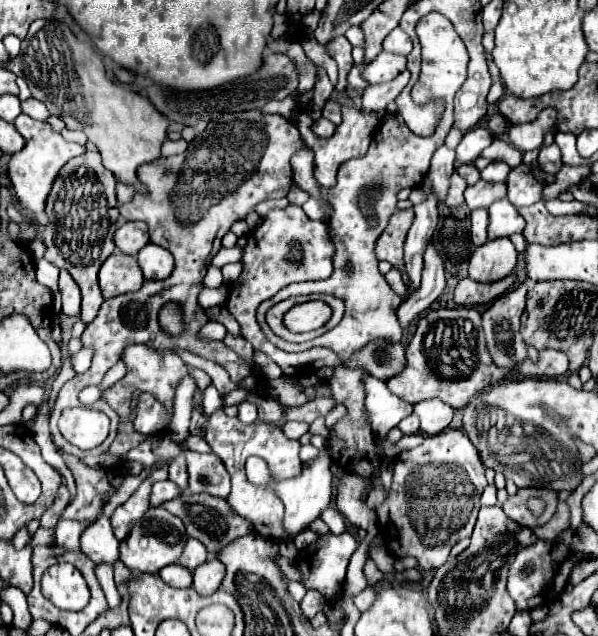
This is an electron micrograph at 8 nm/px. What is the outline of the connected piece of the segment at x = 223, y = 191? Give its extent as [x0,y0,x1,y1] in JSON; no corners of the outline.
[50,110,302,458]

